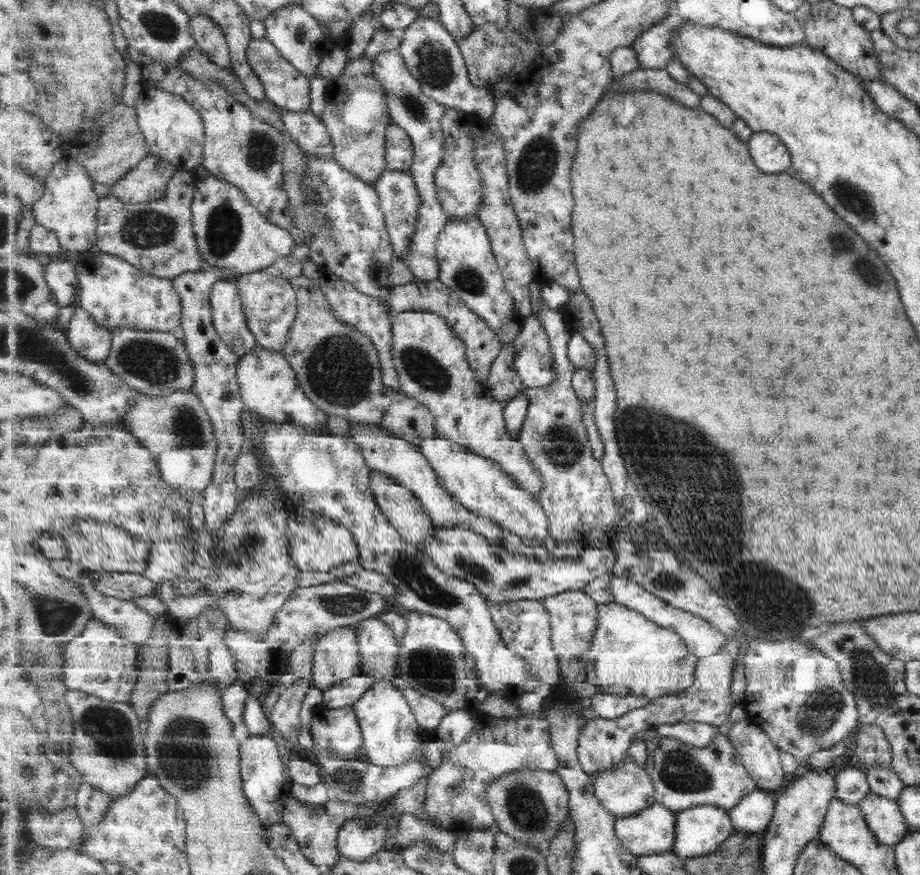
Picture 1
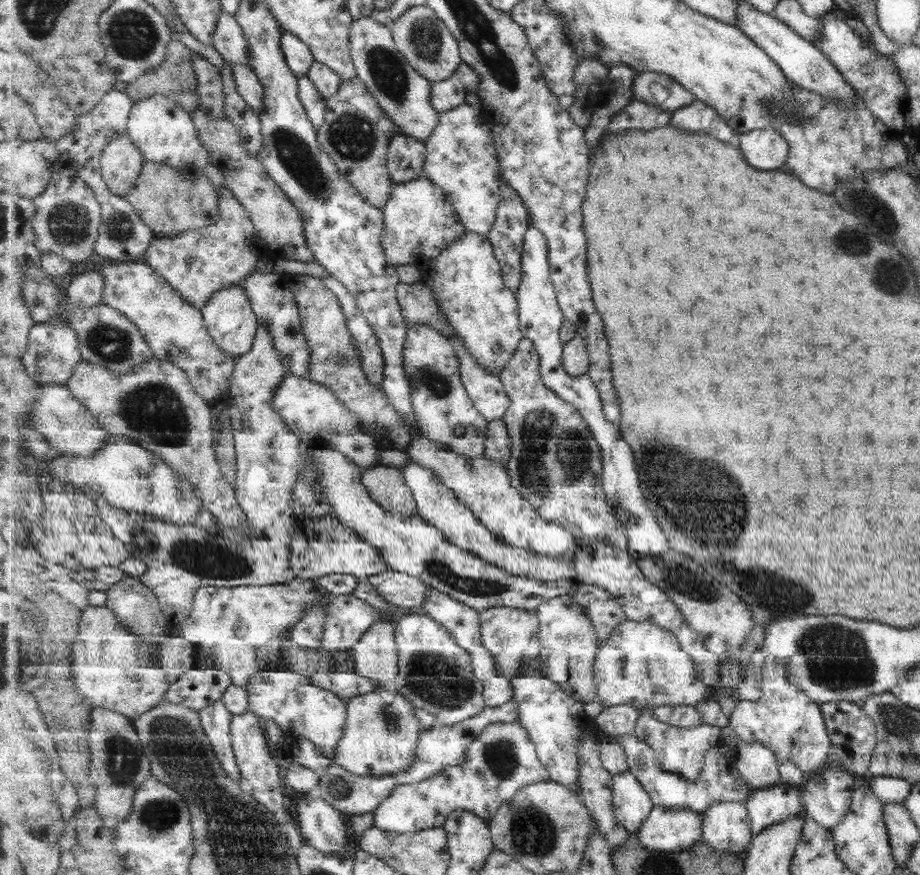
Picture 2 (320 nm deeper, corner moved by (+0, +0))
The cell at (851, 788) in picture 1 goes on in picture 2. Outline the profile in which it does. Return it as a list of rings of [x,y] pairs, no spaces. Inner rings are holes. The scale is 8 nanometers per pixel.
[[[823,770],[815,778],[810,776],[800,794],[806,816],[823,828],[833,828],[846,816],[852,790],[859,781],[841,770]]]

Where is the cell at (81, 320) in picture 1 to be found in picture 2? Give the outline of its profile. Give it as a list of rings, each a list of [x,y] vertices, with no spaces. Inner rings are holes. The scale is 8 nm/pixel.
[[[53,321],[37,323],[30,330],[29,346],[22,358],[26,371],[41,385],[65,385],[83,360],[78,332],[66,323],[58,324]]]

